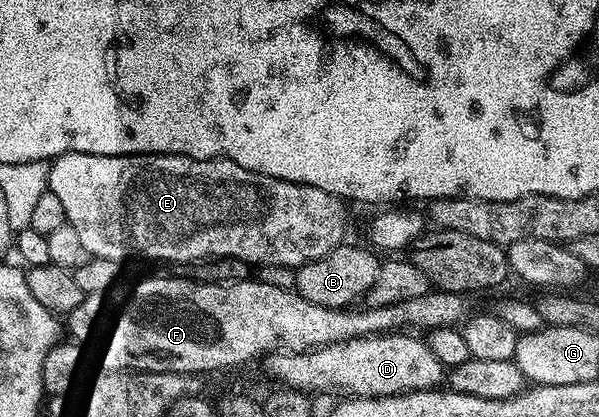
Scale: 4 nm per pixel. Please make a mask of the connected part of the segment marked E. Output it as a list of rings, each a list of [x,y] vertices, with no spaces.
[[[65,153],[50,160],[47,169],[47,189],[61,201],[61,209],[65,209],[66,226],[75,230],[75,239],[84,247],[90,258],[107,258],[123,261],[130,255],[139,259],[160,259],[163,263],[191,263],[214,261],[216,259],[240,259],[260,268],[265,266],[285,266],[298,269],[307,263],[325,257],[343,242],[343,234],[347,231],[347,207],[344,200],[333,193],[325,193],[325,189],[317,189],[313,185],[285,181],[277,177],[269,177],[261,173],[253,173],[249,169],[241,169],[233,161],[225,158],[190,159],[184,155],[90,155],[89,153]]]

